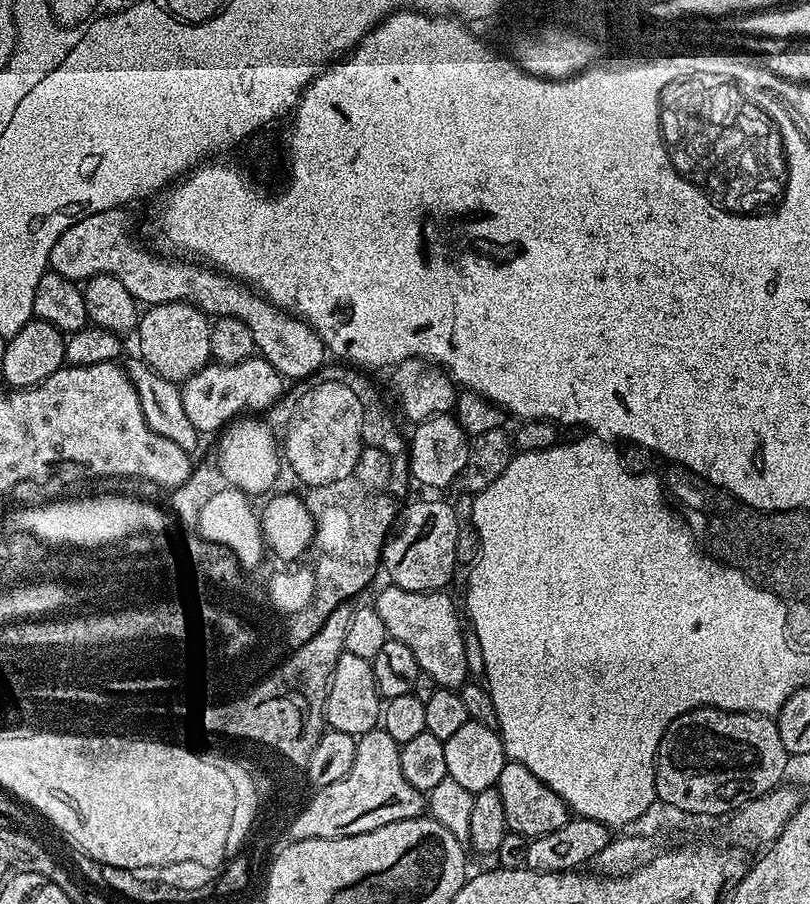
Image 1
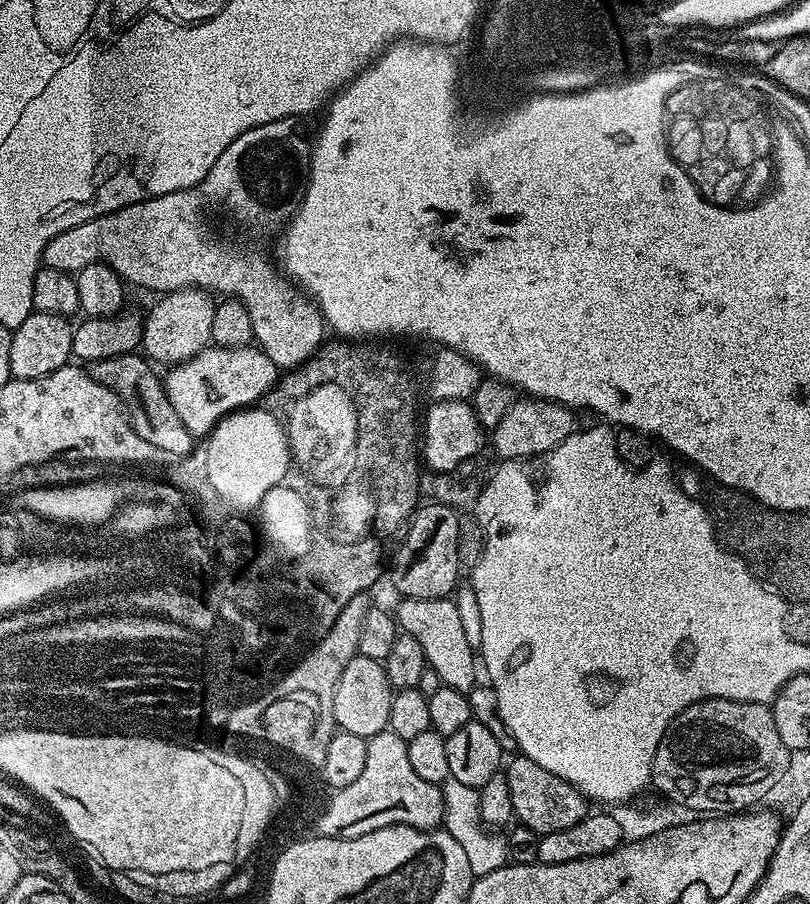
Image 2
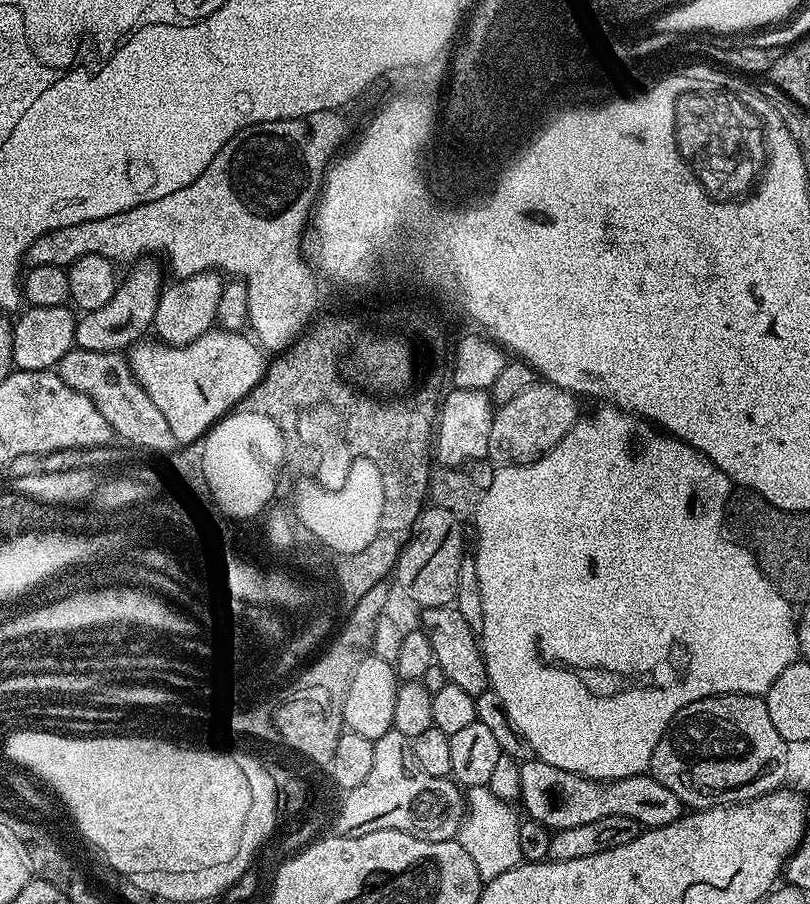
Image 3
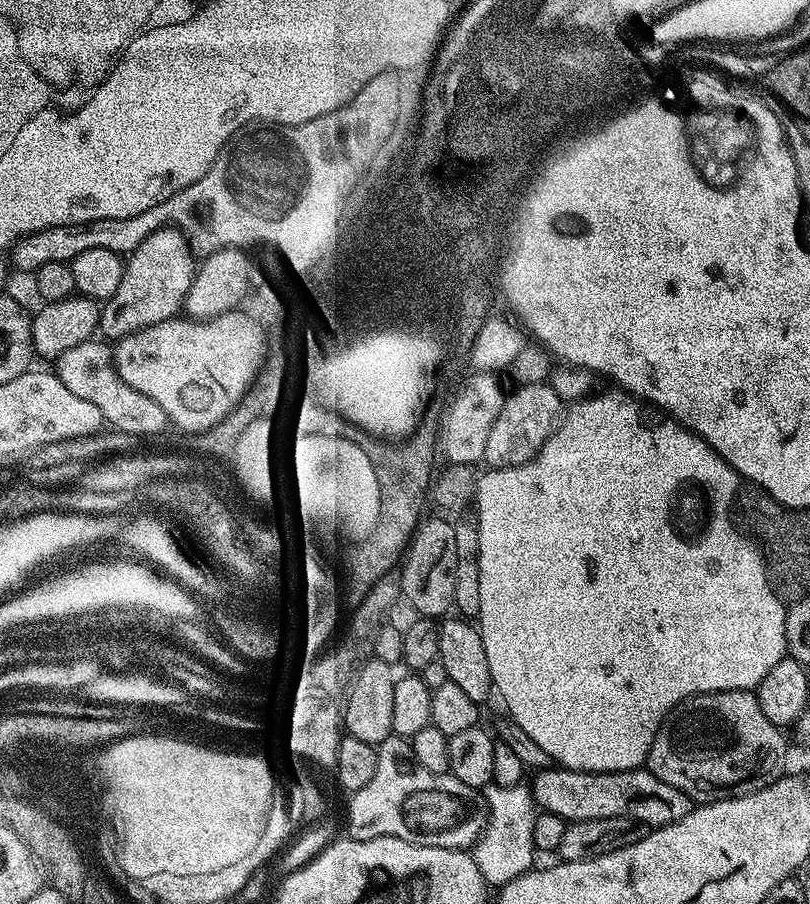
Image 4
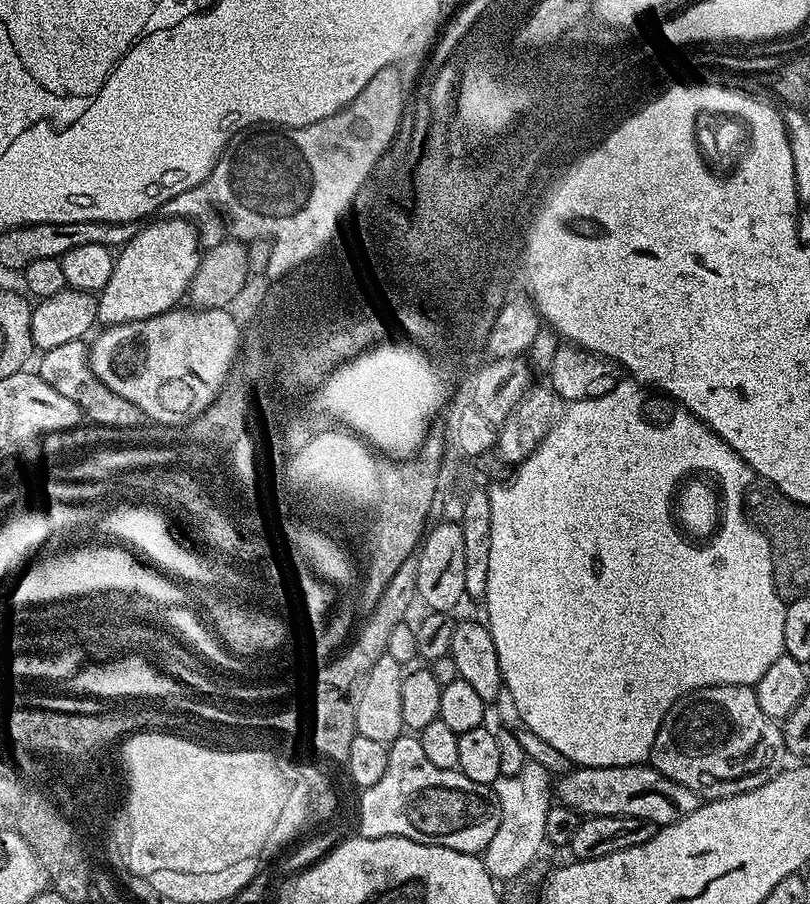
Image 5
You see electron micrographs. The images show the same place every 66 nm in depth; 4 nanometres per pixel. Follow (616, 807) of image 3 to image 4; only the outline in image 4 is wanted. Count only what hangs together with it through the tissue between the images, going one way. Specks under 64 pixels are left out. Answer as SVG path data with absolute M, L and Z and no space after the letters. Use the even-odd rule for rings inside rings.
M549 766L537 771L530 791L537 809L554 814L565 822L618 818L623 816L645 826L678 822L692 811L694 802L682 790L662 782L652 772L631 768L625 772L582 772L575 768Z

